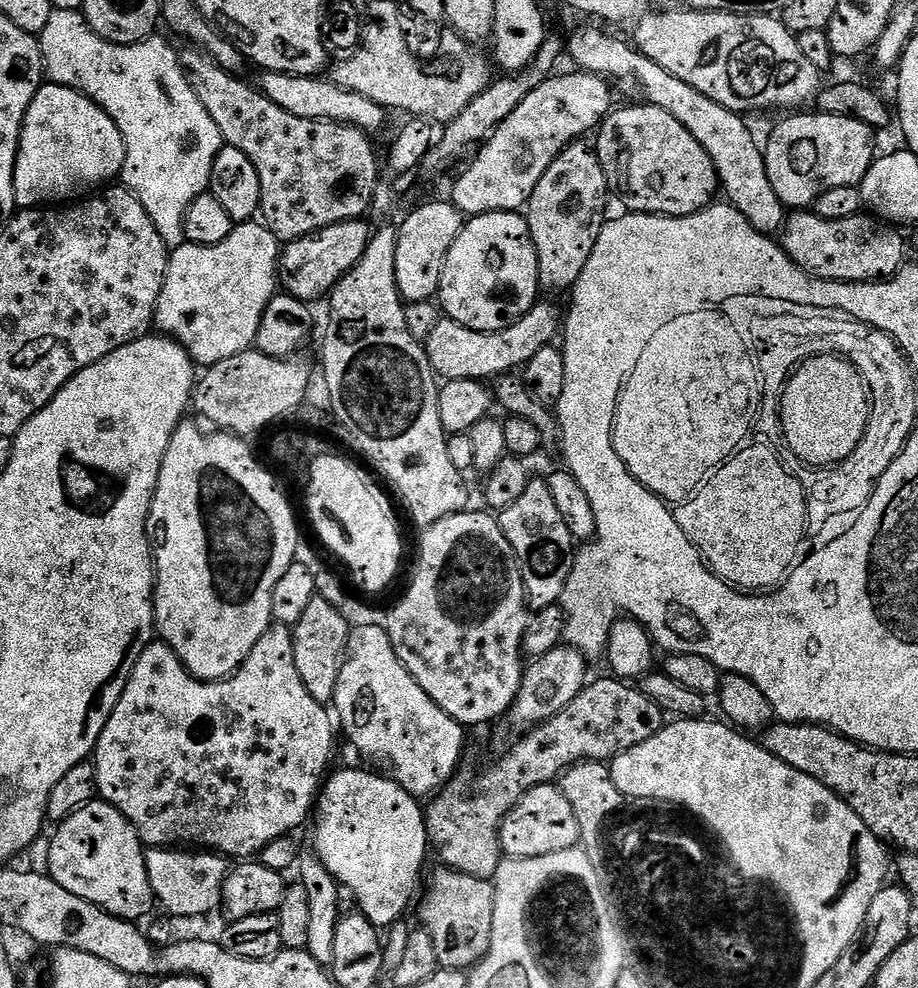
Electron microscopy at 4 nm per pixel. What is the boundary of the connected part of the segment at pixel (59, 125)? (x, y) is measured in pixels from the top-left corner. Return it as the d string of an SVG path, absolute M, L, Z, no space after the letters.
M45 82L36 92L34 102L24 119L20 135L20 149L14 170L14 194L17 209L56 206L61 202L76 202L105 186L121 175L126 162L126 146L118 126L89 96L61 84Z

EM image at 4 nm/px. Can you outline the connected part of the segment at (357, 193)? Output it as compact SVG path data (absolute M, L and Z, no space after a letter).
M195 46L185 49L180 52L180 65L188 75L194 94L198 94L198 102L202 102L202 106L206 106L206 114L214 118L221 141L229 148L242 150L242 154L250 158L254 170L258 170L258 182L262 186L259 215L277 240L289 242L314 234L324 227L369 215L376 185L382 180L382 164L376 161L376 152L372 149L373 137L369 133L349 124L336 124L332 120L298 118L282 110L282 106L270 102L259 87L252 85L251 88L246 81L240 80L244 78L218 66L208 52Z

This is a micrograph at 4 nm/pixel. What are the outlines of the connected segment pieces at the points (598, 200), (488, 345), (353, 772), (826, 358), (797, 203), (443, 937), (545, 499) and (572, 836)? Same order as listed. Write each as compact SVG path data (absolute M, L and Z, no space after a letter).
M573 142L567 148L563 148L558 154L558 158L550 166L550 170L546 170L546 174L542 174L542 182L538 182L538 186L534 186L534 194L530 194L526 205L526 215L528 217L528 229L530 230L530 238L534 242L534 250L538 254L538 274L540 275L540 292L544 294L552 294L548 292L564 292L571 293L573 286L578 282L578 278L582 278L582 270L586 270L586 262L590 262L590 254L594 254L594 242L598 242L598 234L602 234L602 226L606 223L608 212L608 200L610 201L610 189L608 179L602 170L599 158L596 157L595 151L591 147L588 148L584 142Z
M544 298L533 304L531 310L521 320L515 320L510 326L506 326L497 332L470 330L458 322L447 318L440 318L437 325L434 326L434 330L430 331L427 340L423 341L426 354L430 358L430 366L436 372L437 377L444 382L450 380L478 380L488 382L495 377L505 376L523 369L540 350L549 347L553 343L554 340L552 339L555 336L557 339L561 335L562 308L559 308L556 304L551 304L548 300L551 299Z
M344 768L341 772L333 771L325 779L322 791L318 797L318 807L314 812L314 824L316 820L316 849L315 855L330 870L330 874L336 879L336 883L352 891L352 896L356 899L359 915L365 916L375 928L387 930L404 911L412 904L412 895L416 892L416 887L420 884L420 871L424 868L424 859L430 856L430 845L428 842L428 826L426 823L426 812L422 807L421 801L417 797L409 794L395 779L384 776L375 776L372 772L359 772L356 768Z
M835 354L810 356L793 371L781 395L780 415L784 441L793 452L804 446L805 465L826 470L848 460L868 429L872 402L859 370Z
M814 112L806 116L794 114L792 118L780 123L771 134L768 144L764 146L764 161L767 164L767 177L770 178L771 188L778 198L792 210L804 210L815 205L818 197L827 190L834 190L841 186L857 187L862 183L872 161L876 158L876 151L872 144L873 129L857 119L842 118L841 115L826 115Z
M443 866L437 867L432 876L432 889L428 892L428 924L426 931L434 938L434 950L444 970L468 970L476 966L487 954L491 942L492 896L486 889L485 881L467 876Z
M529 479L526 494L522 494L514 506L499 513L498 519L502 534L506 534L506 542L510 542L516 552L529 609L539 610L549 608L551 604L560 604L576 560L578 544L572 539L570 530L566 530L562 514L558 514L558 506L550 494L547 479Z
M555 783L530 790L500 824L500 851L505 857L514 860L556 858L571 853L568 851L579 844L580 831L578 818L574 818L574 806L566 802Z

